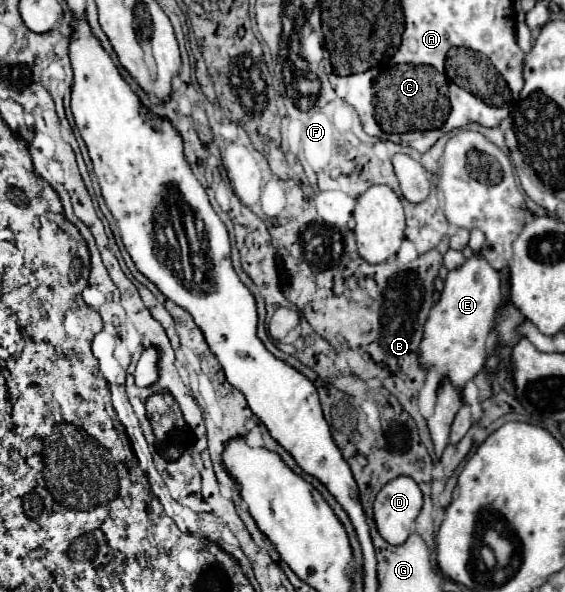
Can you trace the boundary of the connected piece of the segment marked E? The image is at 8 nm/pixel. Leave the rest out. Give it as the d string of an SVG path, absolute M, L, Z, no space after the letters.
M480 254L468 258L462 266L448 272L444 292L428 314L424 340L420 346L422 364L436 366L442 378L450 378L456 388L472 380L486 360L486 342L494 330L496 312L500 306L500 274Z

